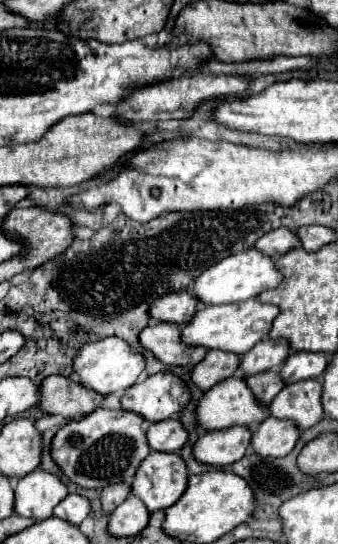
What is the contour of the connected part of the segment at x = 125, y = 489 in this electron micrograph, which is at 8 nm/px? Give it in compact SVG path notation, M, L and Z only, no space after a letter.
M113 484L107 486L101 494L101 504L103 504L103 512L111 514L121 502L125 502L125 498L131 494L131 486L129 484Z

